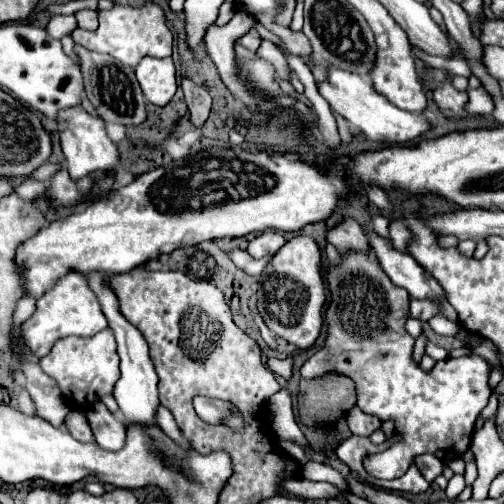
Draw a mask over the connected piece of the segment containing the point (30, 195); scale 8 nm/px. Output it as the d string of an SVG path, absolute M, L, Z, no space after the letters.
M24 182L24 184L16 186L16 194L24 196L26 200L38 198L44 190L46 190L46 184L42 184L42 182Z

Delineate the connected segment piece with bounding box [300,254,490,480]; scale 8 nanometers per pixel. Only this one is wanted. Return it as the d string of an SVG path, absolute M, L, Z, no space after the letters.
M350 254L342 258L336 268L328 270L328 288L332 300L326 308L326 324L328 324L328 338L326 346L316 352L306 364L300 368L302 378L320 378L326 372L340 372L354 380L356 384L356 404L362 412L374 414L380 420L392 418L396 422L396 434L402 436L400 444L394 444L390 450L368 454L364 458L364 468L374 478L400 478L412 464L418 454L434 454L442 462L450 462L460 458L468 446L474 432L474 420L488 404L490 388L488 388L488 374L490 366L484 358L476 354L466 354L460 358L446 358L436 362L430 372L422 372L418 364L412 362L412 348L414 338L404 330L404 322L408 318L408 302L410 296L404 288L398 288L390 282L384 274L380 264L366 254Z

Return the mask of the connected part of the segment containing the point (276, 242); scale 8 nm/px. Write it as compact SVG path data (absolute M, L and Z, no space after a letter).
M266 230L262 234L258 234L254 240L250 240L248 244L248 254L252 258L262 258L262 256L272 256L278 252L280 246L284 246L286 238L282 232L278 230Z

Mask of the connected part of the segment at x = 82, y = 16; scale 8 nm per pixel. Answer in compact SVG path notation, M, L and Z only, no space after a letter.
M80 10L74 14L78 20L78 26L86 30L94 30L98 26L98 12L96 10Z

